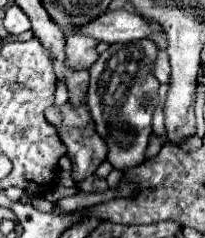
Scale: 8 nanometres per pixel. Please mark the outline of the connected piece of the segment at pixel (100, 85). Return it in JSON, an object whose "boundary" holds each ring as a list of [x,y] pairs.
{"boundary":[[[143,38],[139,42],[111,44],[91,66],[89,110],[95,120],[97,134],[107,142],[107,160],[113,168],[125,170],[139,166],[145,158],[145,148],[151,136],[153,112],[159,106],[159,80],[153,74],[159,46]]]}

